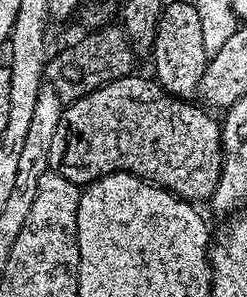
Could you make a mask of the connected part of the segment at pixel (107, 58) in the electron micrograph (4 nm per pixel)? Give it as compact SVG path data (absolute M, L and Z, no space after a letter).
M102 27L86 32L82 41L74 43L70 49L48 58L45 76L48 84L59 95L62 103L77 101L83 95L91 95L99 87L111 83L115 79L123 79L134 72L133 57L135 50L124 29L120 27Z

